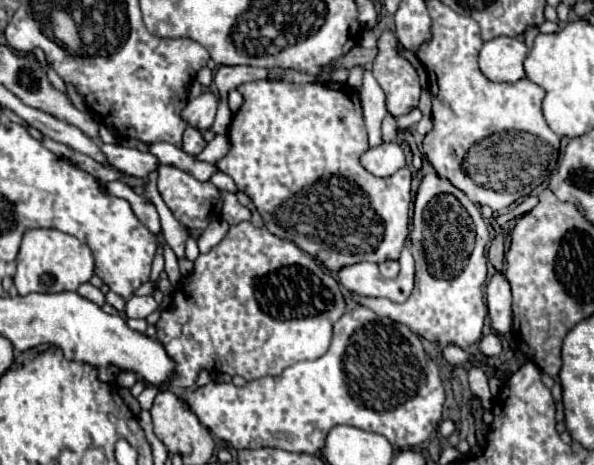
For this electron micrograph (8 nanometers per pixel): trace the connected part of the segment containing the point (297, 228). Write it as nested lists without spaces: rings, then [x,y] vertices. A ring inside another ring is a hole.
[[[256,80],[240,84],[238,92],[244,104],[230,124],[230,152],[218,166],[236,182],[240,192],[252,198],[264,218],[264,226],[274,236],[290,240],[318,258],[332,272],[364,260],[376,264],[398,260],[408,238],[412,174],[402,168],[390,178],[376,178],[360,164],[360,156],[369,145],[358,90],[346,82],[290,84]]]

